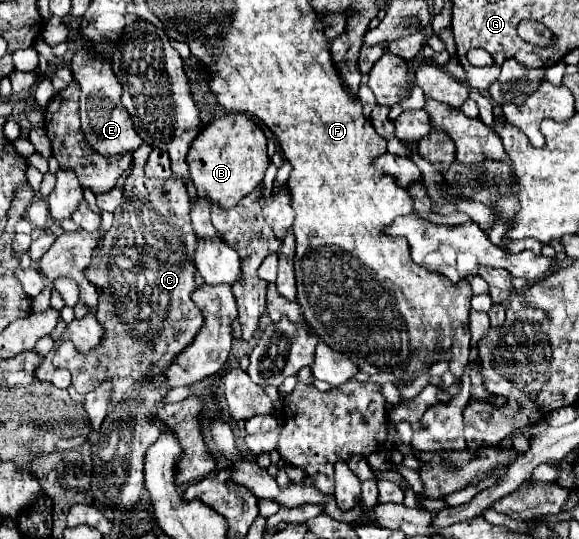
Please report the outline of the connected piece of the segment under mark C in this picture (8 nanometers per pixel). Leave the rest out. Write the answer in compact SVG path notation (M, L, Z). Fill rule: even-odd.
M143 144L133 152L133 164L129 178L123 182L125 200L115 210L111 230L103 236L99 248L95 248L93 262L83 272L91 284L99 290L97 320L107 328L107 336L99 348L91 352L77 352L71 341L63 341L55 350L53 364L67 368L73 376L73 386L79 394L91 392L103 380L113 382L111 400L117 404L123 392L135 382L143 382L151 368L167 366L169 356L175 356L175 344L183 336L183 348L191 344L203 316L193 304L191 294L195 284L195 240L197 234L191 228L189 218L189 194L183 180L147 180L143 166L151 146ZM181 182L181 198L173 192L173 186Z

